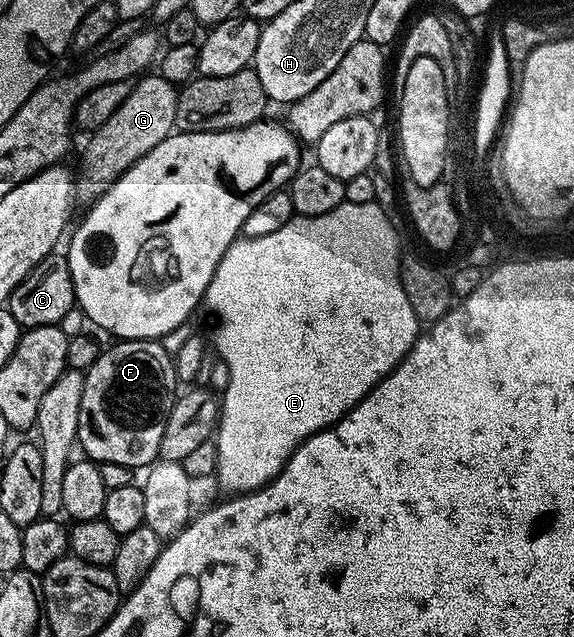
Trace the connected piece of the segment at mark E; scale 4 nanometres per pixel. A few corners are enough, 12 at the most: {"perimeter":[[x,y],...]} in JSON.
{"perimeter":[[375,201],[222,255],[233,494],[273,481],[422,323]]}

